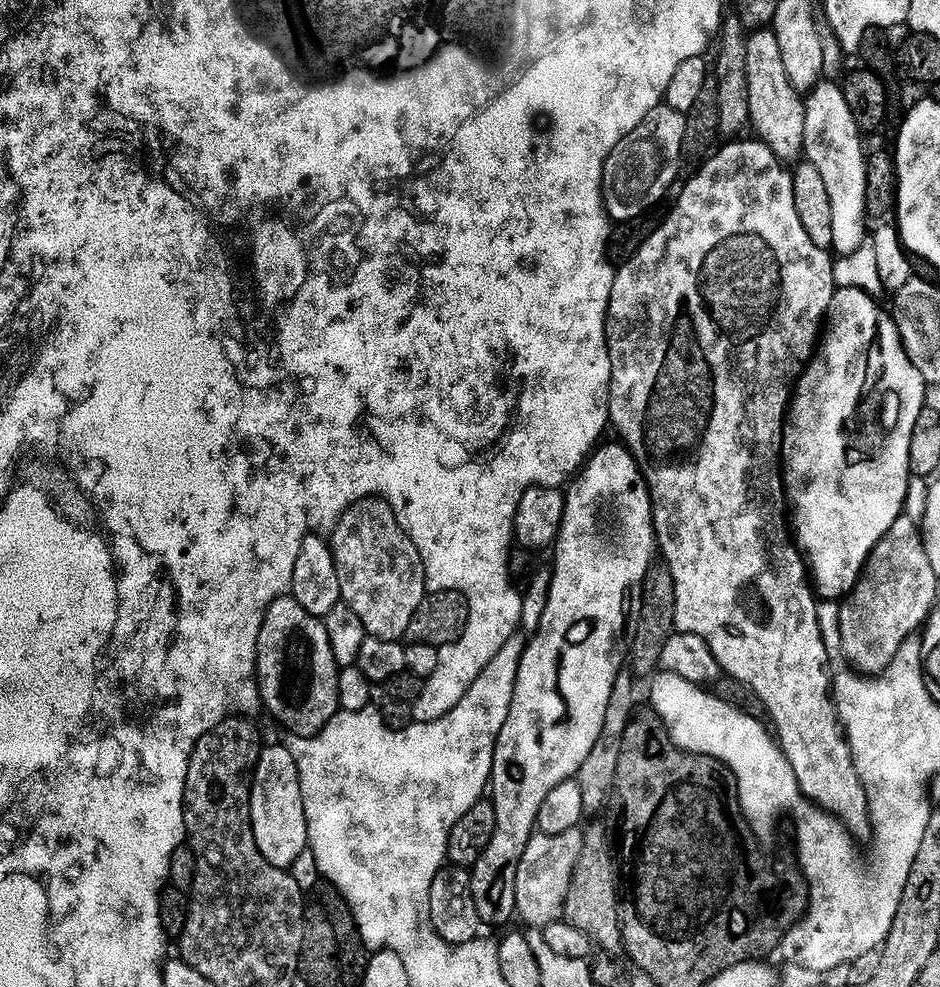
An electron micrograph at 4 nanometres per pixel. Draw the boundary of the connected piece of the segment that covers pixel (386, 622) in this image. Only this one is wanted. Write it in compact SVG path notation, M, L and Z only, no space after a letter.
M378 496L352 504L331 529L330 547L338 570L341 601L362 618L369 636L403 641L418 606L429 595L428 575L418 546L398 522L394 509Z

